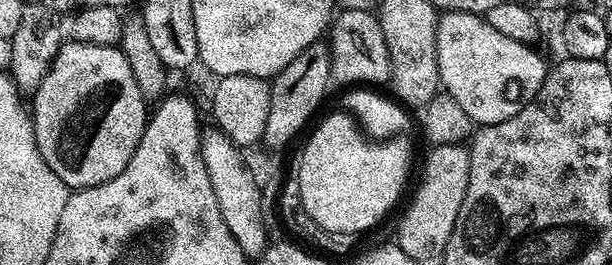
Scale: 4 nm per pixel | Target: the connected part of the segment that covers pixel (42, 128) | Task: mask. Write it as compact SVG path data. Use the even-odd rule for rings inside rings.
M64 42L45 77L34 88L33 95L35 100L30 100L29 107L37 149L41 149L41 157L45 157L49 169L53 169L67 187L96 187L105 181L113 181L113 177L129 165L147 127L149 103L138 89L129 61L118 46Z

